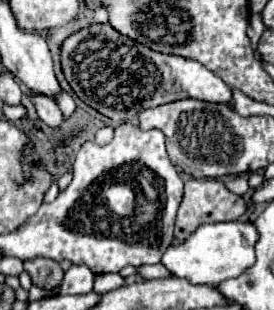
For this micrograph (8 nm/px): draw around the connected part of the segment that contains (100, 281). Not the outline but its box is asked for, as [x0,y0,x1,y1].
[94,274,124,294]

